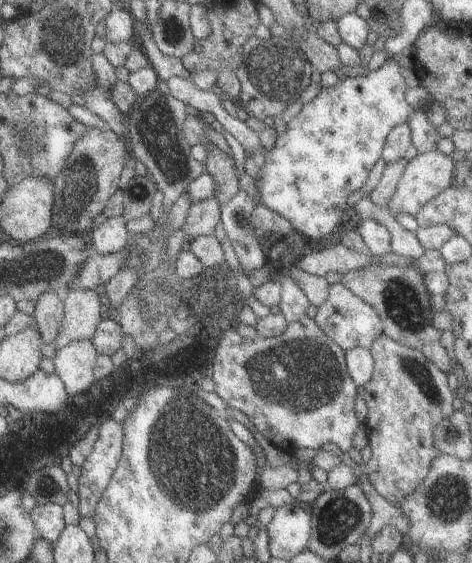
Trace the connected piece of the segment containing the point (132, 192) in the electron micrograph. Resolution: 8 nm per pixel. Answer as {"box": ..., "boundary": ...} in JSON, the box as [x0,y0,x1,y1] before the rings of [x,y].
{"box":[122,175,157,222],"boundary":[[[134,175],[127,180],[122,191],[122,216],[126,222],[148,215],[153,195],[157,191],[148,175]]]}

